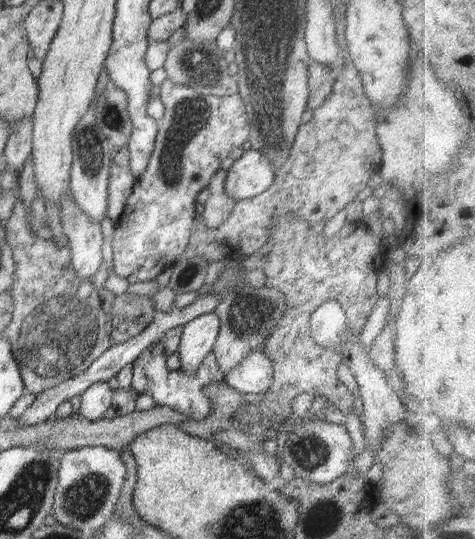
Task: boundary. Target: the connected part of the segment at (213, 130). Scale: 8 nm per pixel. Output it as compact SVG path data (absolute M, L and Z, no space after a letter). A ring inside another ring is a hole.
M168 77L160 85L159 98L164 104L165 111L159 121L153 153L147 169L139 175L133 187L124 213L115 222L115 233L112 239L113 255L107 260L111 263L112 273L125 279L129 284L160 279L164 272L175 264L177 257L185 252L190 241L192 222L197 217L198 195L219 171L221 162L230 157L231 151L235 147L241 147L249 137L250 121L246 113L246 100L239 93L216 96L181 85Z

